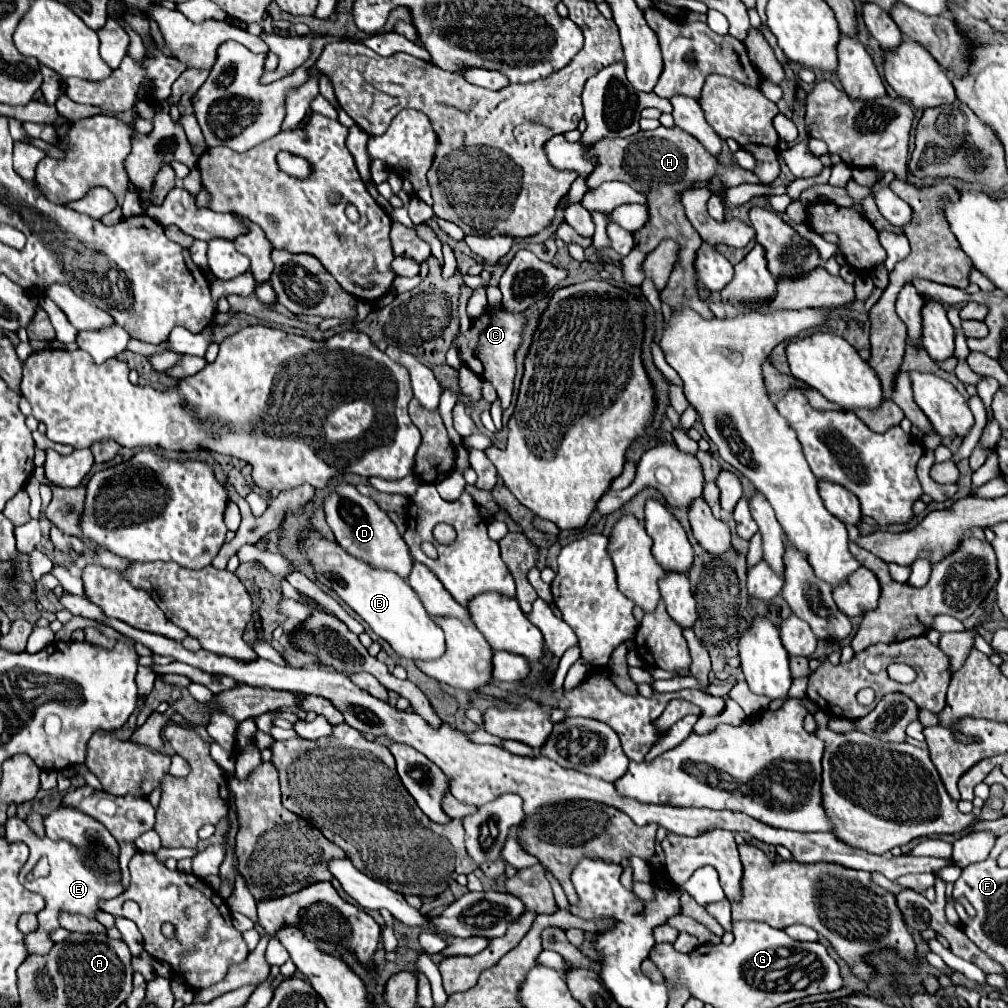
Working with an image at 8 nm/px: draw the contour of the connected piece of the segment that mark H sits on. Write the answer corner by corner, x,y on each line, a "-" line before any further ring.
659,126
657,130
645,130
637,132
627,138
609,138
609,140
599,140
589,148
587,152
591,158
597,160
593,172
587,176
587,188
595,190
599,188
605,180
623,180
647,198
647,212
649,218
645,226
637,232
633,232
635,238
635,248
643,250
649,254
659,246
659,240
675,240
679,246
677,252
677,262
671,272
667,288
661,292
663,304
667,304
671,310
683,310
691,308
697,314
711,318
713,312
709,310
709,304
703,302
697,296
697,280
693,280
693,256
697,248
701,246
701,236
693,228
693,224
685,216
685,208
681,204
681,192
687,188
693,188
695,182
701,180
711,180
714,176
724,177
724,184
728,187
736,187
743,183
760,184
759,178
750,170
745,170
739,166
724,166
717,162
705,148
683,132
681,128
663,128

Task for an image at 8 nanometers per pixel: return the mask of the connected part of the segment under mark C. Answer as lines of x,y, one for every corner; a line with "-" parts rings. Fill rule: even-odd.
487,308
485,314
481,314
477,320
473,320
471,330
475,330
475,348
473,352
469,350
469,332
467,334
457,334
455,342
459,348
459,354
465,362
465,366
469,366
473,372
477,372
477,376
481,376
483,380
489,380
501,402
503,408
509,406
511,402
511,394
513,394
513,378
515,378
515,350
521,342
521,330
525,324
525,316
523,314
507,314
503,308

